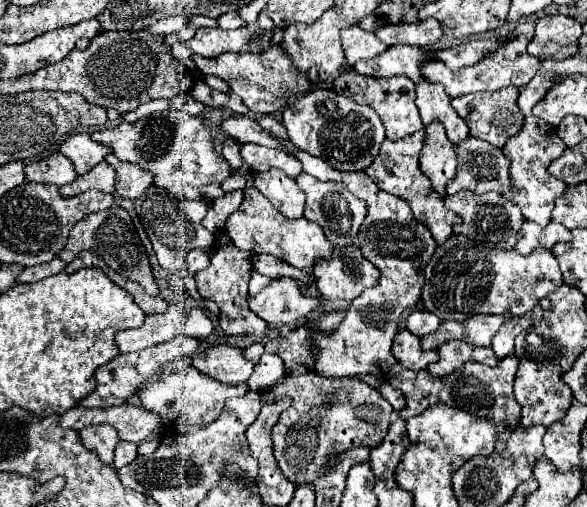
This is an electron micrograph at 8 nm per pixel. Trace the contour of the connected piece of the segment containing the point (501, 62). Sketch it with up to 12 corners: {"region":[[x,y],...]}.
{"region":[[535,22],[517,24],[513,40],[469,68],[429,62],[421,74],[451,98],[521,88],[541,62],[529,56]]}

